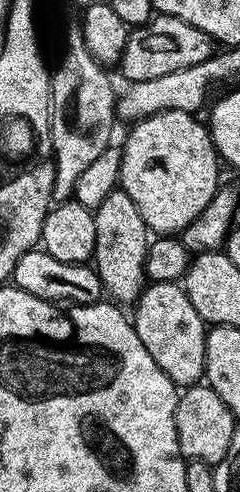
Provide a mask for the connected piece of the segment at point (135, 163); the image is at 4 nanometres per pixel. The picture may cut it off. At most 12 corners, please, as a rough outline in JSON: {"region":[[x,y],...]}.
{"region":[[137,121],[121,191],[151,233],[181,234],[218,193],[209,127]]}

